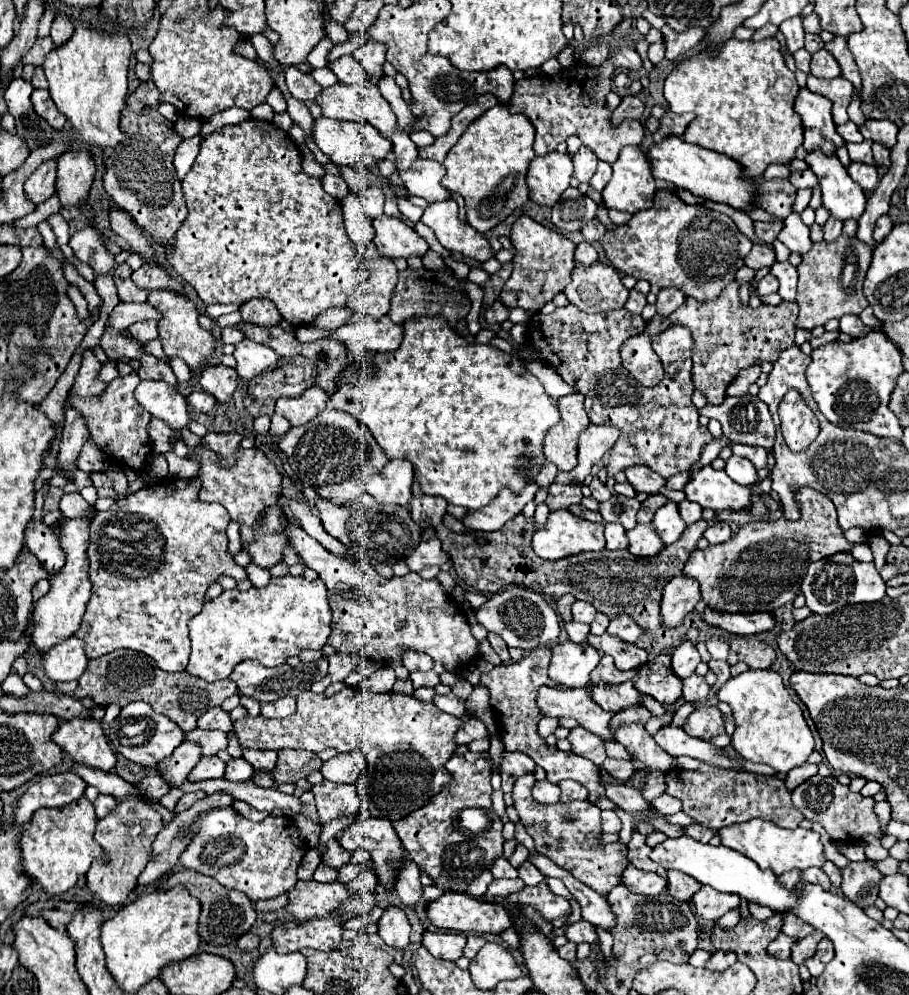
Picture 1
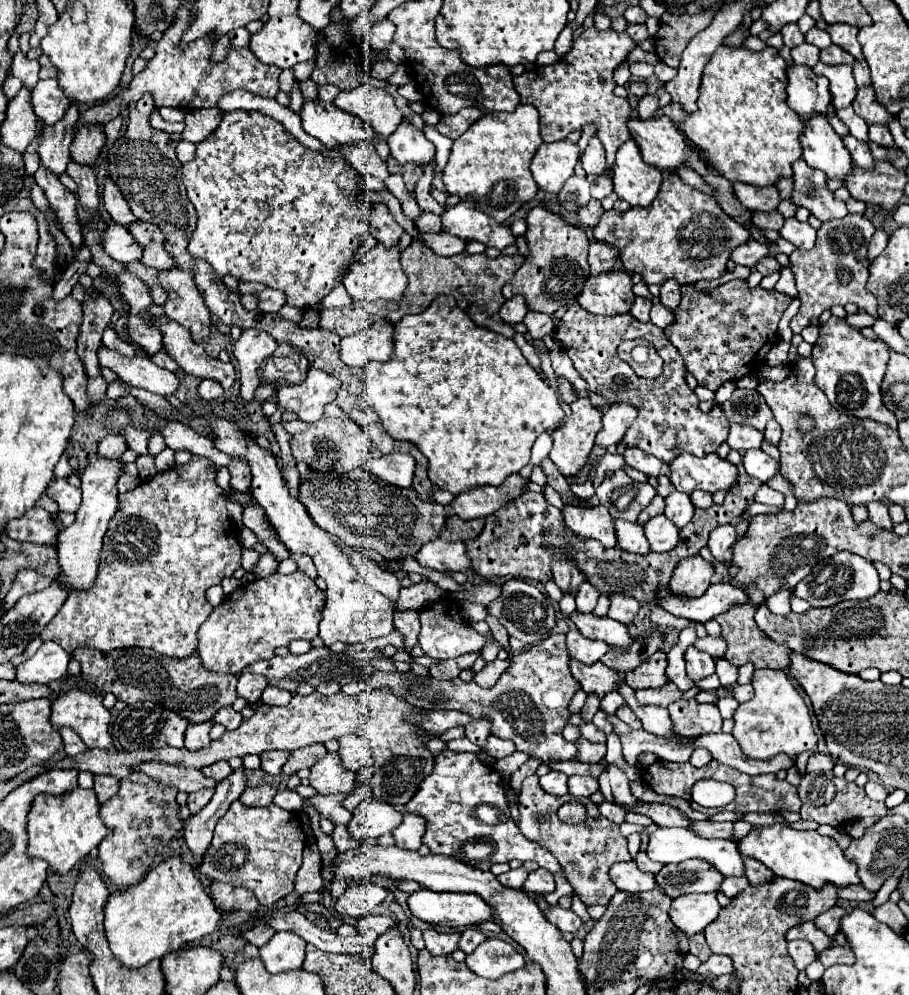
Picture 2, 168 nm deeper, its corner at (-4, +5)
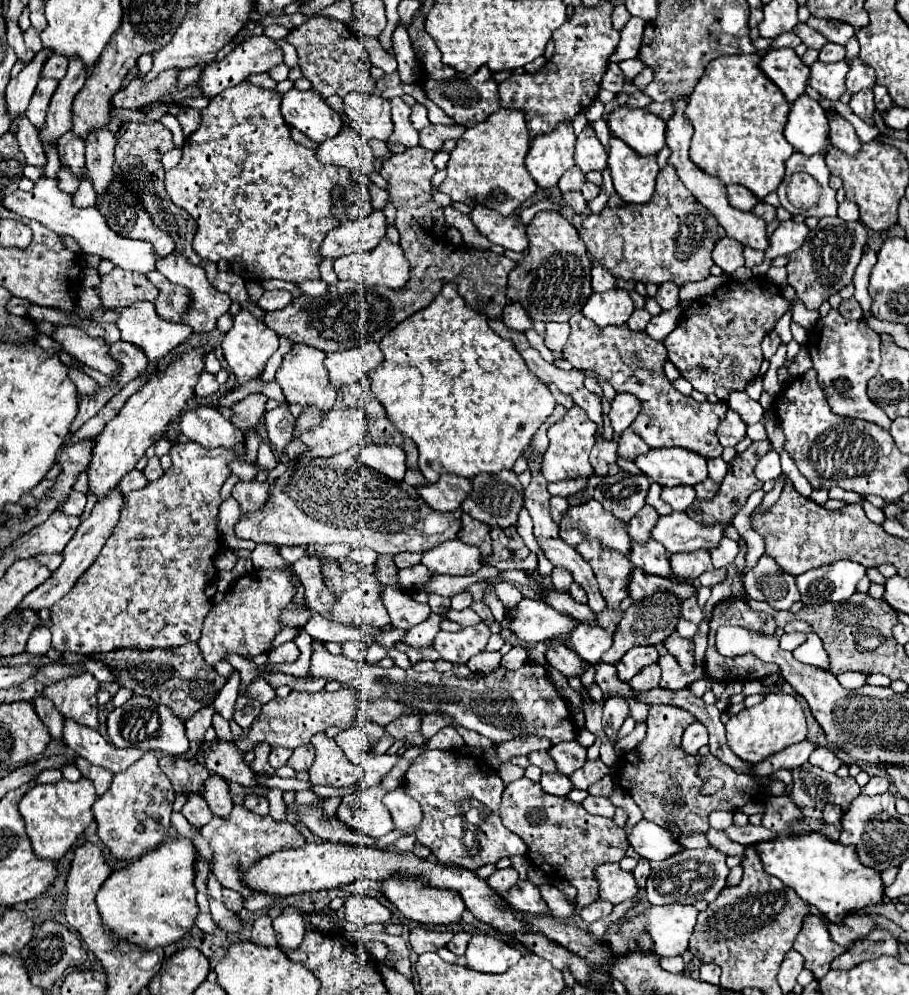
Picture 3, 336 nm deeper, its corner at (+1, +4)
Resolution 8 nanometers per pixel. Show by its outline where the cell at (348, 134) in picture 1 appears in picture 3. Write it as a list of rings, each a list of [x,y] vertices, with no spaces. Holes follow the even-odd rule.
[[[290,89],[282,97],[282,117],[288,125],[296,127],[316,143],[324,143],[326,139],[336,137],[344,125],[342,117],[332,107],[328,107],[312,89]]]

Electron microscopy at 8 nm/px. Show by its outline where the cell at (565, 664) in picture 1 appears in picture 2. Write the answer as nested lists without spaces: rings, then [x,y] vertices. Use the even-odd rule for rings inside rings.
[[[569,626],[567,650],[569,650],[571,658],[575,658],[583,664],[595,664],[609,650],[609,646],[605,642],[585,638],[575,626]]]

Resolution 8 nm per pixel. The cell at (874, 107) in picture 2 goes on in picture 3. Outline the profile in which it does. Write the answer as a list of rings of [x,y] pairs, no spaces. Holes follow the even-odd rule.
[[[854,59],[850,63],[850,71],[846,75],[846,89],[850,91],[850,95],[862,91],[862,89],[874,89],[876,81],[874,81],[874,73],[870,73],[870,69],[866,69],[866,65],[862,65],[862,61]]]

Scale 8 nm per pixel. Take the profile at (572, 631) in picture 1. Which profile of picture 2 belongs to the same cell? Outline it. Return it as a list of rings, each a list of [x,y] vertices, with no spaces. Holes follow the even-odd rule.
[[[563,592],[563,598],[559,600],[559,606],[561,606],[561,612],[569,618],[575,612],[575,596],[571,592]]]

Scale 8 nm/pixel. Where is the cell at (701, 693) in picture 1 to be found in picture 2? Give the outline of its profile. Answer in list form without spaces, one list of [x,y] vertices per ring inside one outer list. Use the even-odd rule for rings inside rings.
[[[695,646],[687,648],[685,652],[685,662],[687,662],[687,676],[691,680],[701,680],[705,676],[711,676],[715,672],[715,664],[713,664],[713,658],[707,654],[707,652],[701,652],[697,650]]]

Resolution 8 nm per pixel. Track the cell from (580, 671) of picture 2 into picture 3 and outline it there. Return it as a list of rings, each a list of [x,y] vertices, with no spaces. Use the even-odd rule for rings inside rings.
[[[552,643],[552,647],[546,651],[546,659],[556,671],[560,671],[568,679],[582,677],[582,673],[588,667],[592,667],[592,665],[586,665],[586,661],[582,661],[572,649],[568,649],[562,643]]]

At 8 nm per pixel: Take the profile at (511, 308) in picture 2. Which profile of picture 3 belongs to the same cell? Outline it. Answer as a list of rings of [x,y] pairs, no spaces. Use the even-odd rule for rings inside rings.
[[[512,303],[512,305],[506,305],[504,309],[504,315],[502,315],[502,321],[506,327],[510,329],[516,329],[516,331],[526,331],[532,327],[532,319],[528,317],[528,313],[522,309],[522,305],[518,303]]]

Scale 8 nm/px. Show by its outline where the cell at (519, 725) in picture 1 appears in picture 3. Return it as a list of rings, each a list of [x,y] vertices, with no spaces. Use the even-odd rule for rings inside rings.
[[[318,639],[312,641],[310,677],[324,677],[328,681],[338,681],[342,685],[354,687],[358,693],[386,695],[404,705],[412,705],[422,713],[444,713],[458,725],[478,731],[480,735],[492,739],[494,743],[504,743],[514,737],[546,737],[552,745],[560,741],[576,739],[578,729],[570,715],[568,701],[560,695],[558,687],[550,677],[550,665],[540,665],[528,659],[518,671],[508,671],[498,667],[496,671],[482,675],[472,673],[468,679],[458,679],[452,671],[448,673],[416,673],[414,669],[390,667],[382,669],[378,665],[358,663],[344,655],[332,655],[326,645]]]

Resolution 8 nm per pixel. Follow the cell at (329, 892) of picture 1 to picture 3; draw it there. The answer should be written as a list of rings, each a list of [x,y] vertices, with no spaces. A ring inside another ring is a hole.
[[[350,895],[344,897],[344,917],[354,925],[364,927],[368,923],[386,923],[392,917],[392,913],[376,897]]]

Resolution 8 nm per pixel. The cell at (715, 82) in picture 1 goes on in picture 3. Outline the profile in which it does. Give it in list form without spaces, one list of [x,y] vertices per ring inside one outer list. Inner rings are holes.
[[[758,53],[726,55],[710,61],[690,95],[686,115],[694,127],[690,159],[706,173],[720,177],[724,185],[744,185],[758,199],[764,199],[782,183],[784,163],[794,147],[784,139],[790,103],[776,83],[764,75],[760,61]]]

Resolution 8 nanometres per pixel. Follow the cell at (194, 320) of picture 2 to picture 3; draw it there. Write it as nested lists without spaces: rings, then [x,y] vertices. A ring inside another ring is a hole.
[[[172,253],[170,257],[160,259],[160,261],[156,263],[156,267],[158,267],[158,271],[160,271],[164,277],[168,277],[168,281],[172,281],[172,283],[182,285],[182,287],[188,289],[188,293],[190,293],[190,303],[188,303],[188,309],[182,313],[182,323],[190,325],[194,333],[208,333],[208,331],[212,331],[212,329],[216,327],[218,317],[224,315],[224,313],[230,309],[230,305],[232,305],[230,297],[226,297],[226,293],[220,293],[218,289],[214,289],[214,287],[208,283],[208,279],[206,279],[206,271],[204,271],[202,267],[190,265],[186,257],[178,257],[176,253]]]

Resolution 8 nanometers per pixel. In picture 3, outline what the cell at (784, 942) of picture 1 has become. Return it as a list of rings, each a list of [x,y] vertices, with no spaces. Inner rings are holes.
[[[808,915],[804,919],[802,929],[794,939],[794,949],[802,953],[804,967],[816,973],[816,979],[824,977],[830,971],[830,961],[846,951],[844,947],[832,941],[826,923],[816,915]]]

